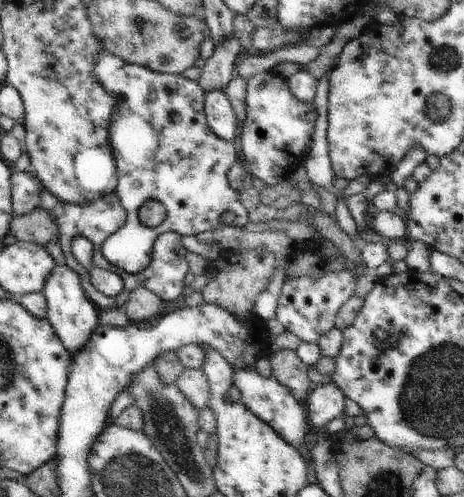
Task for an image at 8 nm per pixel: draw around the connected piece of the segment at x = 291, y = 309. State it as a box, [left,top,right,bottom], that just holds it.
[275,270,358,343]

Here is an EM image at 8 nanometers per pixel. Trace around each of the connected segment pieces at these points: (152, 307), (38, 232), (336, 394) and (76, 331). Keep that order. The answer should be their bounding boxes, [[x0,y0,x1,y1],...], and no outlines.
[[122,287,164,323],[10,205,59,248],[305,381,347,428],[43,266,100,358]]

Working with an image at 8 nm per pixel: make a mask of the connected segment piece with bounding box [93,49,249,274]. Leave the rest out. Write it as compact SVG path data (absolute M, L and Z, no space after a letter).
M102 49L98 52L97 59L93 64L93 74L99 83L102 82L102 88L105 88L115 98L115 105L111 116L112 119L110 119L109 124L109 143L116 163L116 174L118 175L115 193L119 198L120 204L126 211L125 224L122 225L120 230L117 230L114 234L106 238L101 246L101 253L110 264L130 274L138 274L147 267L147 264L150 264L151 257L153 256L153 244L162 233L174 231L181 236L196 236L200 234L200 232L206 232L206 230L220 230L220 228L222 229L221 216L224 215L226 211L232 211L234 214L232 226L243 227L249 222L248 211L239 199L240 192L235 191L227 181L228 171L234 166L234 163L241 158L239 147L237 142L224 140L211 131L205 115L205 92L203 88L200 88L197 81L191 81L182 75L159 73L153 71L151 68L139 65L138 63L127 63L118 55L112 54L106 49Z

